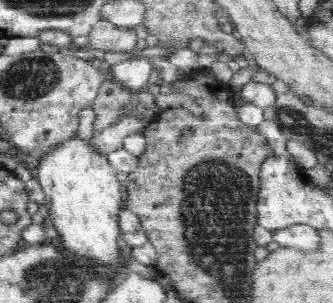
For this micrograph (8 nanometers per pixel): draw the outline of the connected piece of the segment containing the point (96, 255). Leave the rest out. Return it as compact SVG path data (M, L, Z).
M72 139L56 145L51 153L40 157L34 177L45 194L48 222L54 221L60 241L66 251L77 253L86 259L94 259L98 265L116 269L120 267L122 253L118 245L118 213L124 207L124 193L116 180L116 169L110 165L106 155L98 153L89 139Z

